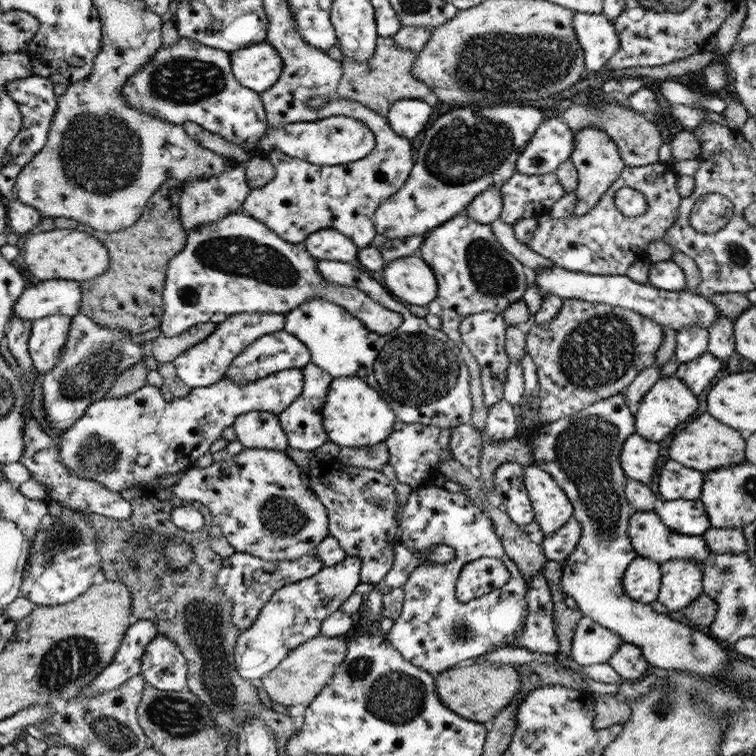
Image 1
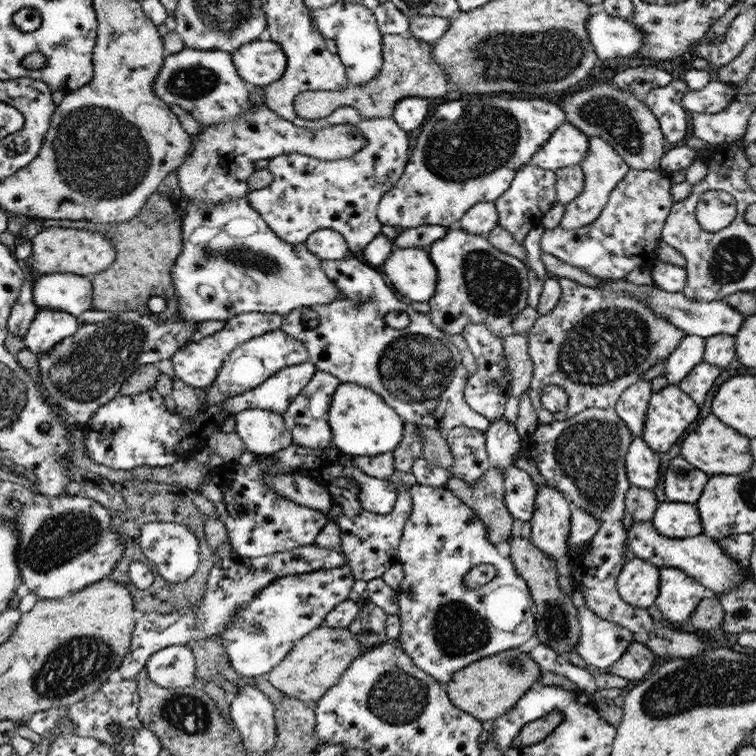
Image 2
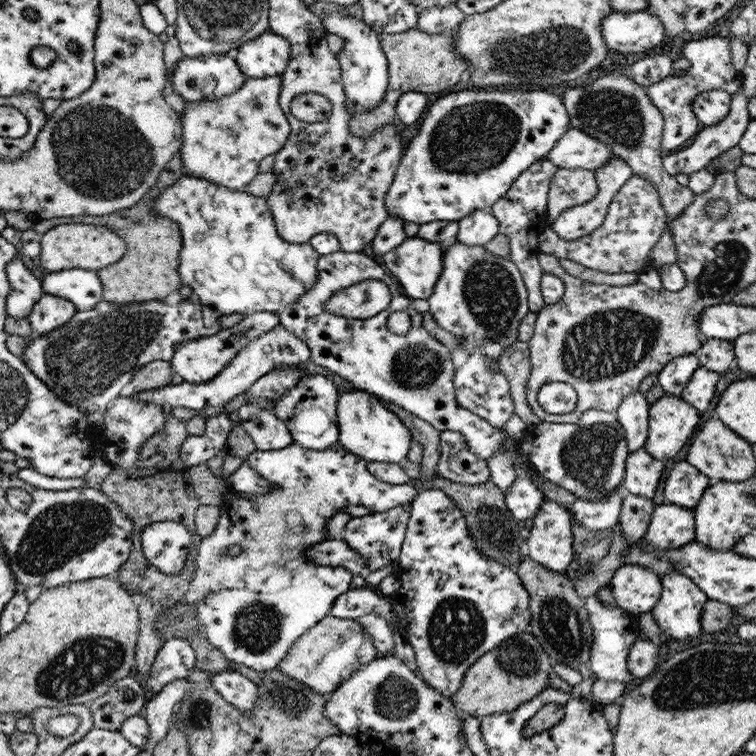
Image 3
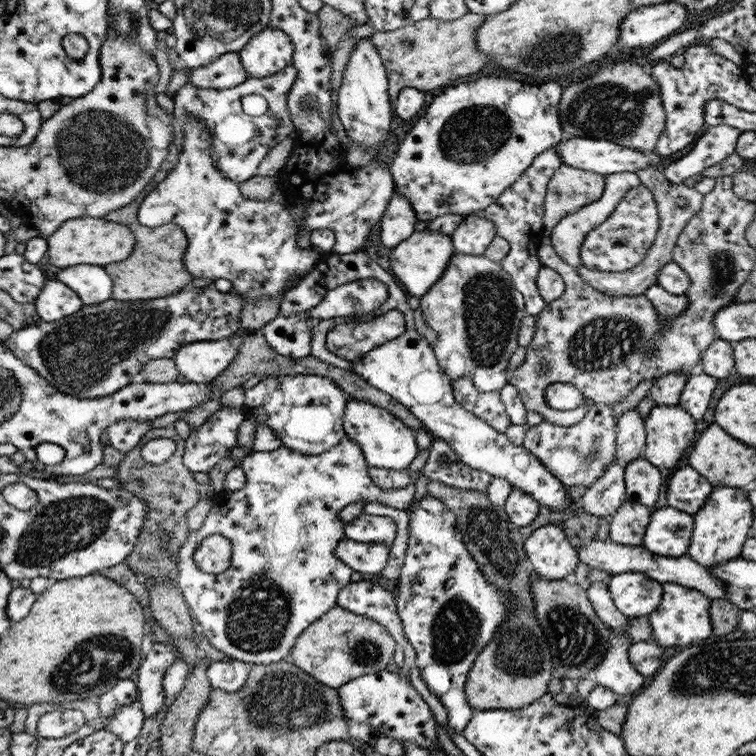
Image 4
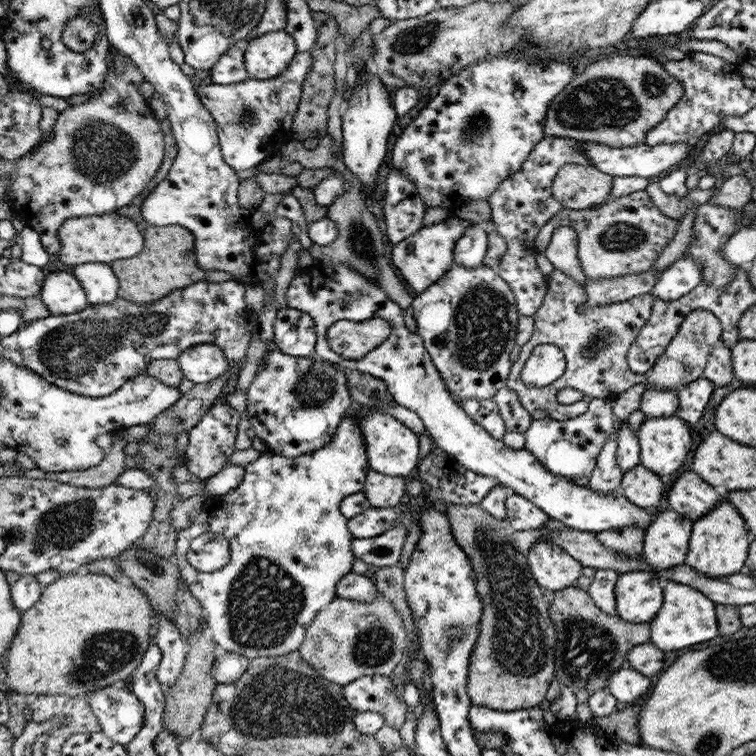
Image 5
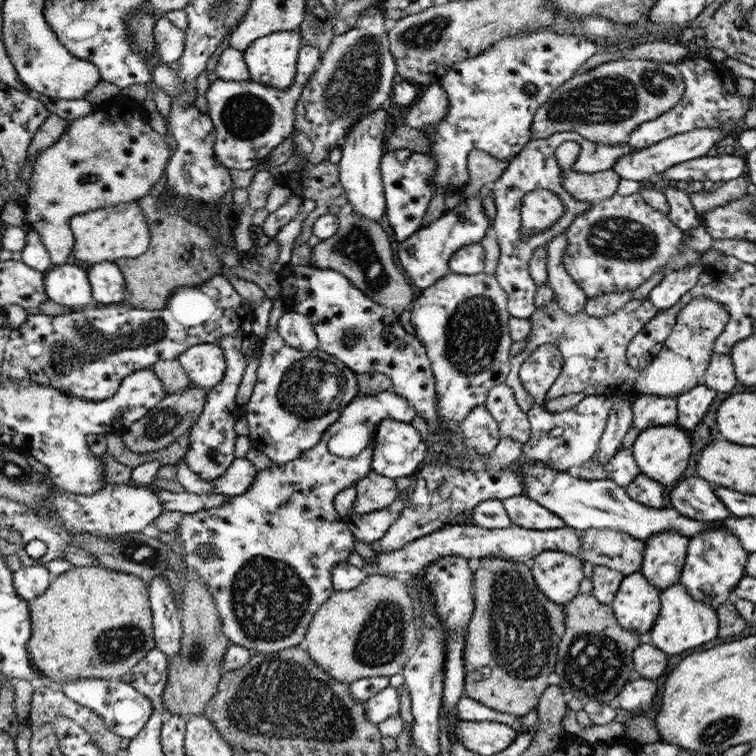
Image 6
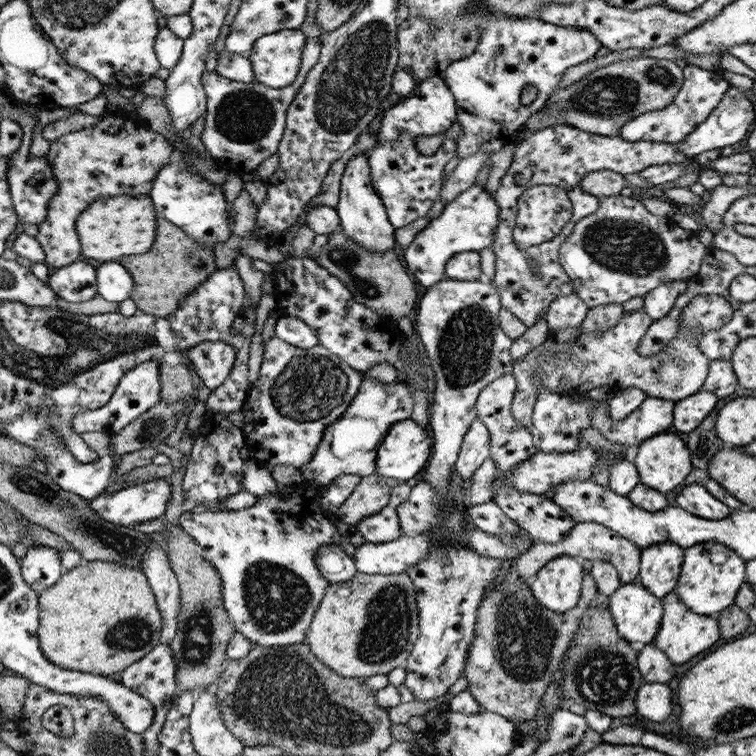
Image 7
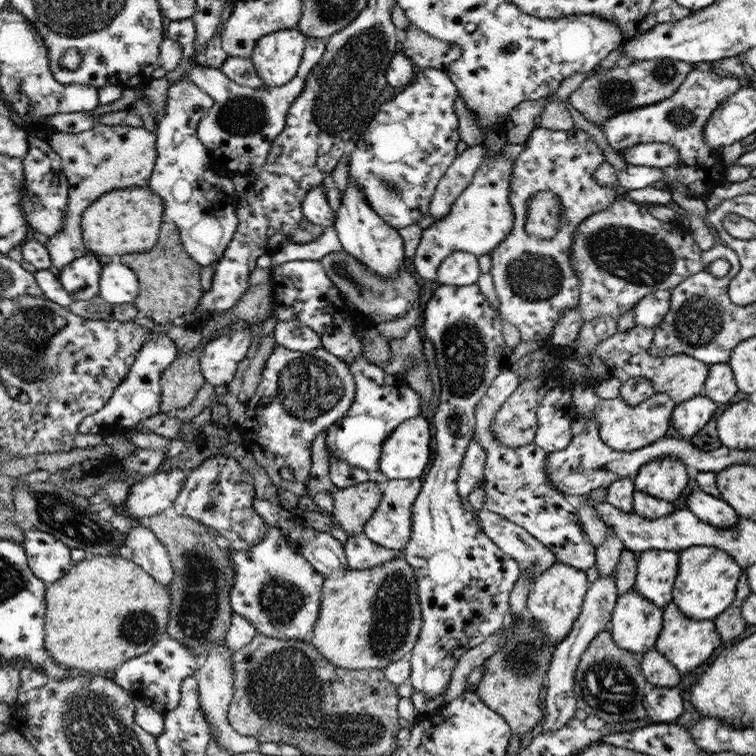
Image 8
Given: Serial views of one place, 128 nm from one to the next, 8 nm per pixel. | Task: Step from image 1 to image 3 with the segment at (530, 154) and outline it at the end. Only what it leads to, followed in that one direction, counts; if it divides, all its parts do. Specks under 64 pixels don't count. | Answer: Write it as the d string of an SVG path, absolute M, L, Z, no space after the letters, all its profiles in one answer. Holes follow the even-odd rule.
M569 127L545 158L559 169L594 171L606 164L614 155L607 144L577 128Z

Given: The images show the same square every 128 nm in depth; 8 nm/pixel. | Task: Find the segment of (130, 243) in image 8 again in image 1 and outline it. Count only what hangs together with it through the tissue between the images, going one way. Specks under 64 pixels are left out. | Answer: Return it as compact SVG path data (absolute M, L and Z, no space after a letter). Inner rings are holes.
M71 229L37 231L26 236L21 248L26 270L39 281L68 280L82 284L109 270L110 258L106 248L88 232Z

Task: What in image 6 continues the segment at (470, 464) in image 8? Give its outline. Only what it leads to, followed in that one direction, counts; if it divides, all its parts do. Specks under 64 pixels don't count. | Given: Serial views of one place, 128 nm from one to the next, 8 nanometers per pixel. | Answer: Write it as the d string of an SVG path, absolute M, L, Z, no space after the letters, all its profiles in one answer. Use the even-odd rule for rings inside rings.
M486 405L474 407L460 429L465 436L464 458L491 453L502 437L499 424Z

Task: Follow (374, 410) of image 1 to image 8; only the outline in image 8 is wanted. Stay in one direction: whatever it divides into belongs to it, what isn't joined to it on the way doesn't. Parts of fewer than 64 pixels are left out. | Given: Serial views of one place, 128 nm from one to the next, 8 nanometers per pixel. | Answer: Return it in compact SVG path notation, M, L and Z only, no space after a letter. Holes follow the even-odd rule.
M426 417L401 422L381 446L379 470L388 479L420 479L430 462L430 424Z

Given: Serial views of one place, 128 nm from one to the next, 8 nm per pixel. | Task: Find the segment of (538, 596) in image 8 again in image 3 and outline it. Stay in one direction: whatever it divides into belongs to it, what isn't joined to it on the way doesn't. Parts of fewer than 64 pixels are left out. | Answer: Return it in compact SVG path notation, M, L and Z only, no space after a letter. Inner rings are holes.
M547 499L534 515L528 539L528 556L554 572L567 572L574 560L571 516L566 506Z

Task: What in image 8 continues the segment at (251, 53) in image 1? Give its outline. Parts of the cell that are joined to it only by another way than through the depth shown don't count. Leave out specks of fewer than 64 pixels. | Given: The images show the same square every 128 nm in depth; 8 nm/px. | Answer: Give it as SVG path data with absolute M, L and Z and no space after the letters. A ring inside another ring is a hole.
M297 28L279 30L257 40L251 59L265 85L282 86L292 80L300 66L308 36Z

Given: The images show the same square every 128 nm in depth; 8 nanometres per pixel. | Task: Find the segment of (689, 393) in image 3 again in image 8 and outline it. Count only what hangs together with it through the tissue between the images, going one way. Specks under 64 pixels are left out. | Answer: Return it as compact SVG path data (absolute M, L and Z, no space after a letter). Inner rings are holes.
M704 394L678 403L671 418L672 434L689 439L706 426L716 408L716 403Z

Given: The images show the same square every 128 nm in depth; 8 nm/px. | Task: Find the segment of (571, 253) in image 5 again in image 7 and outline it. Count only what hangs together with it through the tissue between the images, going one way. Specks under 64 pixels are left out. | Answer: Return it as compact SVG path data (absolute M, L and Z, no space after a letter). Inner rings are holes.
M574 292L570 296L560 296L552 301L545 312L548 328L578 328L586 318L589 306Z

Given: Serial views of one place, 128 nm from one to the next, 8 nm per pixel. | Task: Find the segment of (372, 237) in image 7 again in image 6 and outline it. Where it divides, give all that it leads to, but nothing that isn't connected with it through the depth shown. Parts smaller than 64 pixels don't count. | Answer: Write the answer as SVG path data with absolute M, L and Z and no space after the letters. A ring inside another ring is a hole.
M382 107L370 111L362 117L342 138L342 157L339 166L339 179L347 194L347 203L353 208L356 216L366 220L376 221L380 224L382 217L386 216L385 194L381 177L381 158L385 153L386 122L388 112Z

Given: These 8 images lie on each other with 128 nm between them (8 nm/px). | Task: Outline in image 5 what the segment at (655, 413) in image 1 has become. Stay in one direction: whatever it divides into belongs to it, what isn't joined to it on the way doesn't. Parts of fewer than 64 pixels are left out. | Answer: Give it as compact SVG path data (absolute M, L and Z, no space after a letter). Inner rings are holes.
M678 415L645 418L637 431L641 464L660 477L674 474L690 452L689 425Z

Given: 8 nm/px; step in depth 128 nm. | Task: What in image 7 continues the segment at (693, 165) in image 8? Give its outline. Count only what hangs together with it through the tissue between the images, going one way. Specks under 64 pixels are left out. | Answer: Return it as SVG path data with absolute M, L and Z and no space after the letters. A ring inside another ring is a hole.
M686 65L683 68L683 83L670 106L631 118L622 128L618 137L630 142L650 141L676 144L706 120L718 106L730 83L721 72L709 71L696 65Z

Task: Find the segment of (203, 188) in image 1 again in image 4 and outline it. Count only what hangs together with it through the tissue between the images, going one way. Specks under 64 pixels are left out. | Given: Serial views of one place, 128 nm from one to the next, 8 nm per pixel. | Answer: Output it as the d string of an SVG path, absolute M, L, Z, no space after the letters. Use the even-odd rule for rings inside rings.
M291 64L266 78L248 76L242 84L234 88L214 90L196 88L193 84L186 83L175 95L173 117L180 123L186 116L201 118L210 135L211 154L217 168L226 178L241 183L257 174L262 159L278 143L293 136L295 126L288 110L287 92L292 88L296 77L297 70ZM249 94L262 94L268 100L268 110L262 116L250 116L244 112L241 100Z

